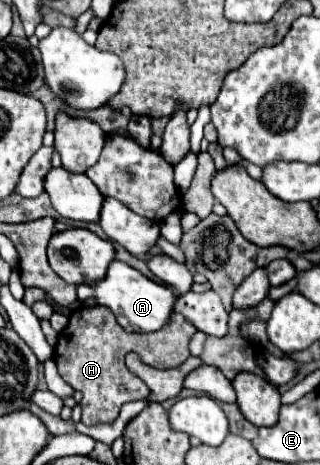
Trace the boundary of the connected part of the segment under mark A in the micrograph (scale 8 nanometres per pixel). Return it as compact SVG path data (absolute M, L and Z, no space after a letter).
M116 259L110 263L108 273L100 283L96 283L92 287L88 287L88 285L78 287L78 303L84 303L90 297L94 297L100 305L110 307L114 311L118 323L126 331L134 331L134 333L158 331L162 325L166 325L170 321L172 307L176 303L176 295L168 285L148 279L134 267L130 267L122 261L116 261Z

